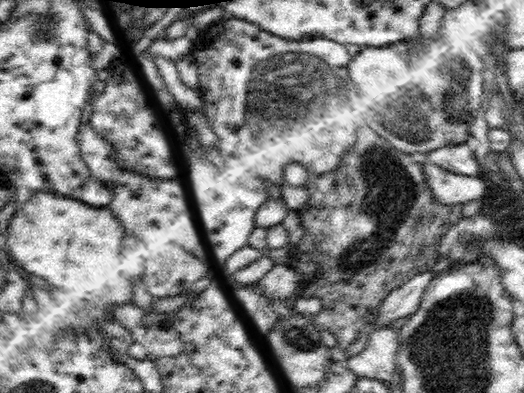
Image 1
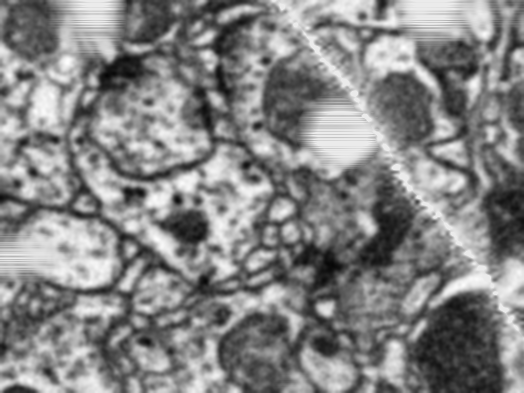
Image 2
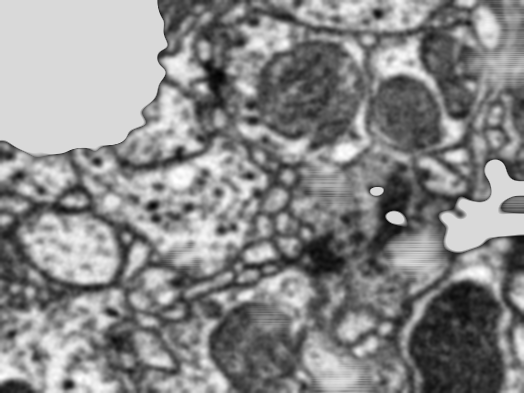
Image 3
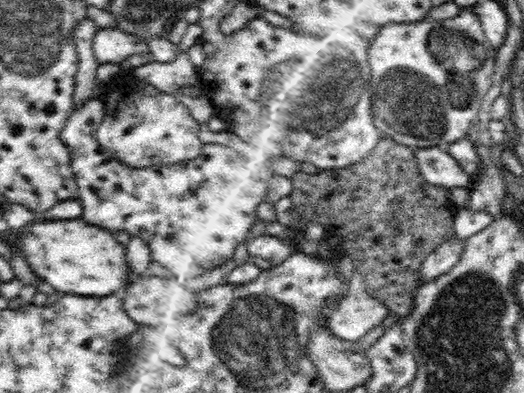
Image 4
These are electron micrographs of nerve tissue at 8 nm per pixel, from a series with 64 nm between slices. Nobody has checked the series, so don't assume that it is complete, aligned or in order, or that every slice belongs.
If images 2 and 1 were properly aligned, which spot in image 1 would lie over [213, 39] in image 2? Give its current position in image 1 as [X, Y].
[187, 46]

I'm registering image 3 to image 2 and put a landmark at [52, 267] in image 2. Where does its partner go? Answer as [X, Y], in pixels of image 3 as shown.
[48, 261]

